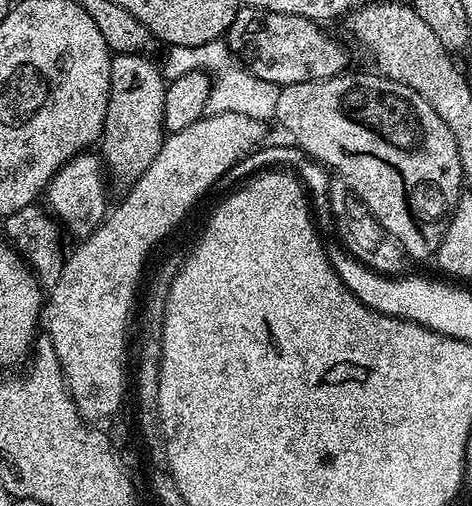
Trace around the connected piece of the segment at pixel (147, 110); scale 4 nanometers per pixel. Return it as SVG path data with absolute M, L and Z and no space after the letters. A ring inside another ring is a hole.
M121 52L111 58L111 89L107 117L103 123L101 160L106 171L115 175L123 190L134 184L136 178L157 158L165 139L163 111L167 84L160 65L147 54ZM111 171L111 172L110 172Z

